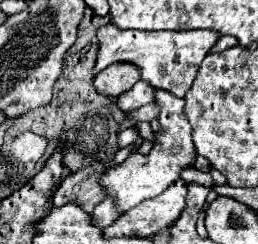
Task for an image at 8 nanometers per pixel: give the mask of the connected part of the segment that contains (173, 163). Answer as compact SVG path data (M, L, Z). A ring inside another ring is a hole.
M156 92L156 102L160 104L160 132L154 132L154 148L150 154L132 154L126 162L110 168L106 176L102 176L102 186L108 188L108 196L116 196L120 212L130 210L132 206L140 204L142 200L160 196L174 180L180 178L180 172L186 168L194 168L196 162L196 148L192 144L192 130L186 116L182 116L184 100L170 94L170 92Z

